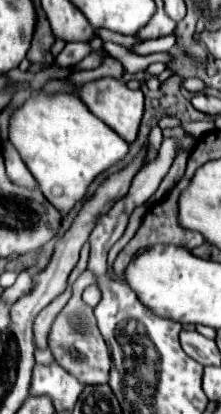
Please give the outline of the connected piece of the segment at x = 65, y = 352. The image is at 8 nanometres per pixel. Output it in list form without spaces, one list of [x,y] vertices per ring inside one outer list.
[[[84,271],[76,283],[72,285],[72,297],[66,303],[66,307],[62,309],[62,313],[58,313],[58,317],[52,323],[52,329],[48,333],[48,347],[54,355],[54,361],[66,369],[70,375],[74,375],[82,385],[98,385],[98,383],[106,383],[108,379],[108,371],[110,371],[110,353],[108,347],[96,327],[96,319],[92,313],[92,307],[86,305],[82,301],[82,291],[84,287],[94,283],[94,275],[90,275],[90,271]]]

